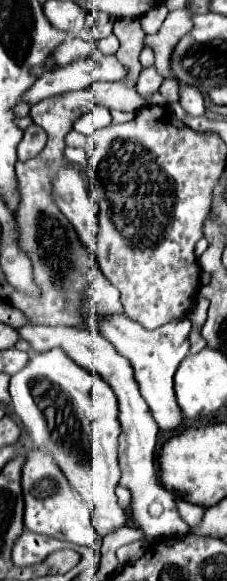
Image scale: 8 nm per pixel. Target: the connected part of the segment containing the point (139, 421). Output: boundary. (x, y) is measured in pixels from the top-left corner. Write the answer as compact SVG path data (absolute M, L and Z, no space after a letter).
M27 325L19 329L21 339L29 341L35 351L49 351L53 347L61 347L75 363L81 367L101 375L109 387L113 389L117 403L119 403L119 423L121 423L121 435L119 435L119 467L121 467L121 485L129 487L133 493L133 521L145 531L147 541L153 539L165 539L165 537L181 537L189 533L189 525L181 519L175 495L165 491L165 487L157 485L153 459L155 459L155 445L157 445L157 423L149 415L149 407L145 399L139 393L137 381L133 379L133 367L131 363L119 355L119 351L101 335L89 331L89 329L77 329L77 327L47 327L47 325Z

